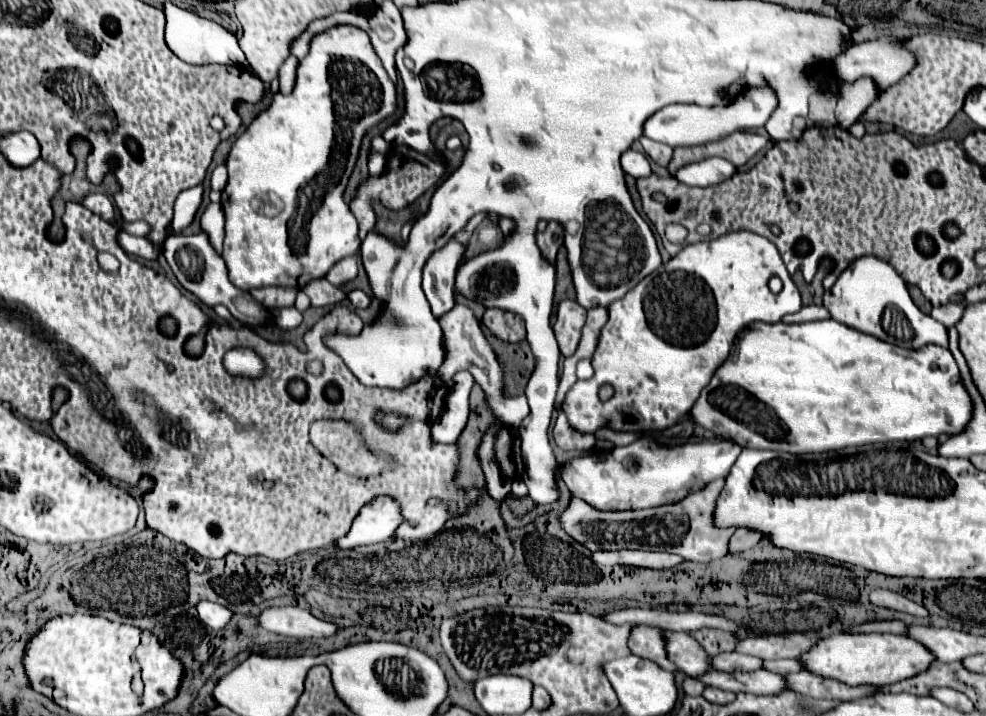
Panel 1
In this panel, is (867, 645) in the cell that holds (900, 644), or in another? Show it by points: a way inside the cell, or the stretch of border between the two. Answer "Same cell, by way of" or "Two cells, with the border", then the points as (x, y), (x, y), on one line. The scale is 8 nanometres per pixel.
Same cell, by way of (883, 645)

